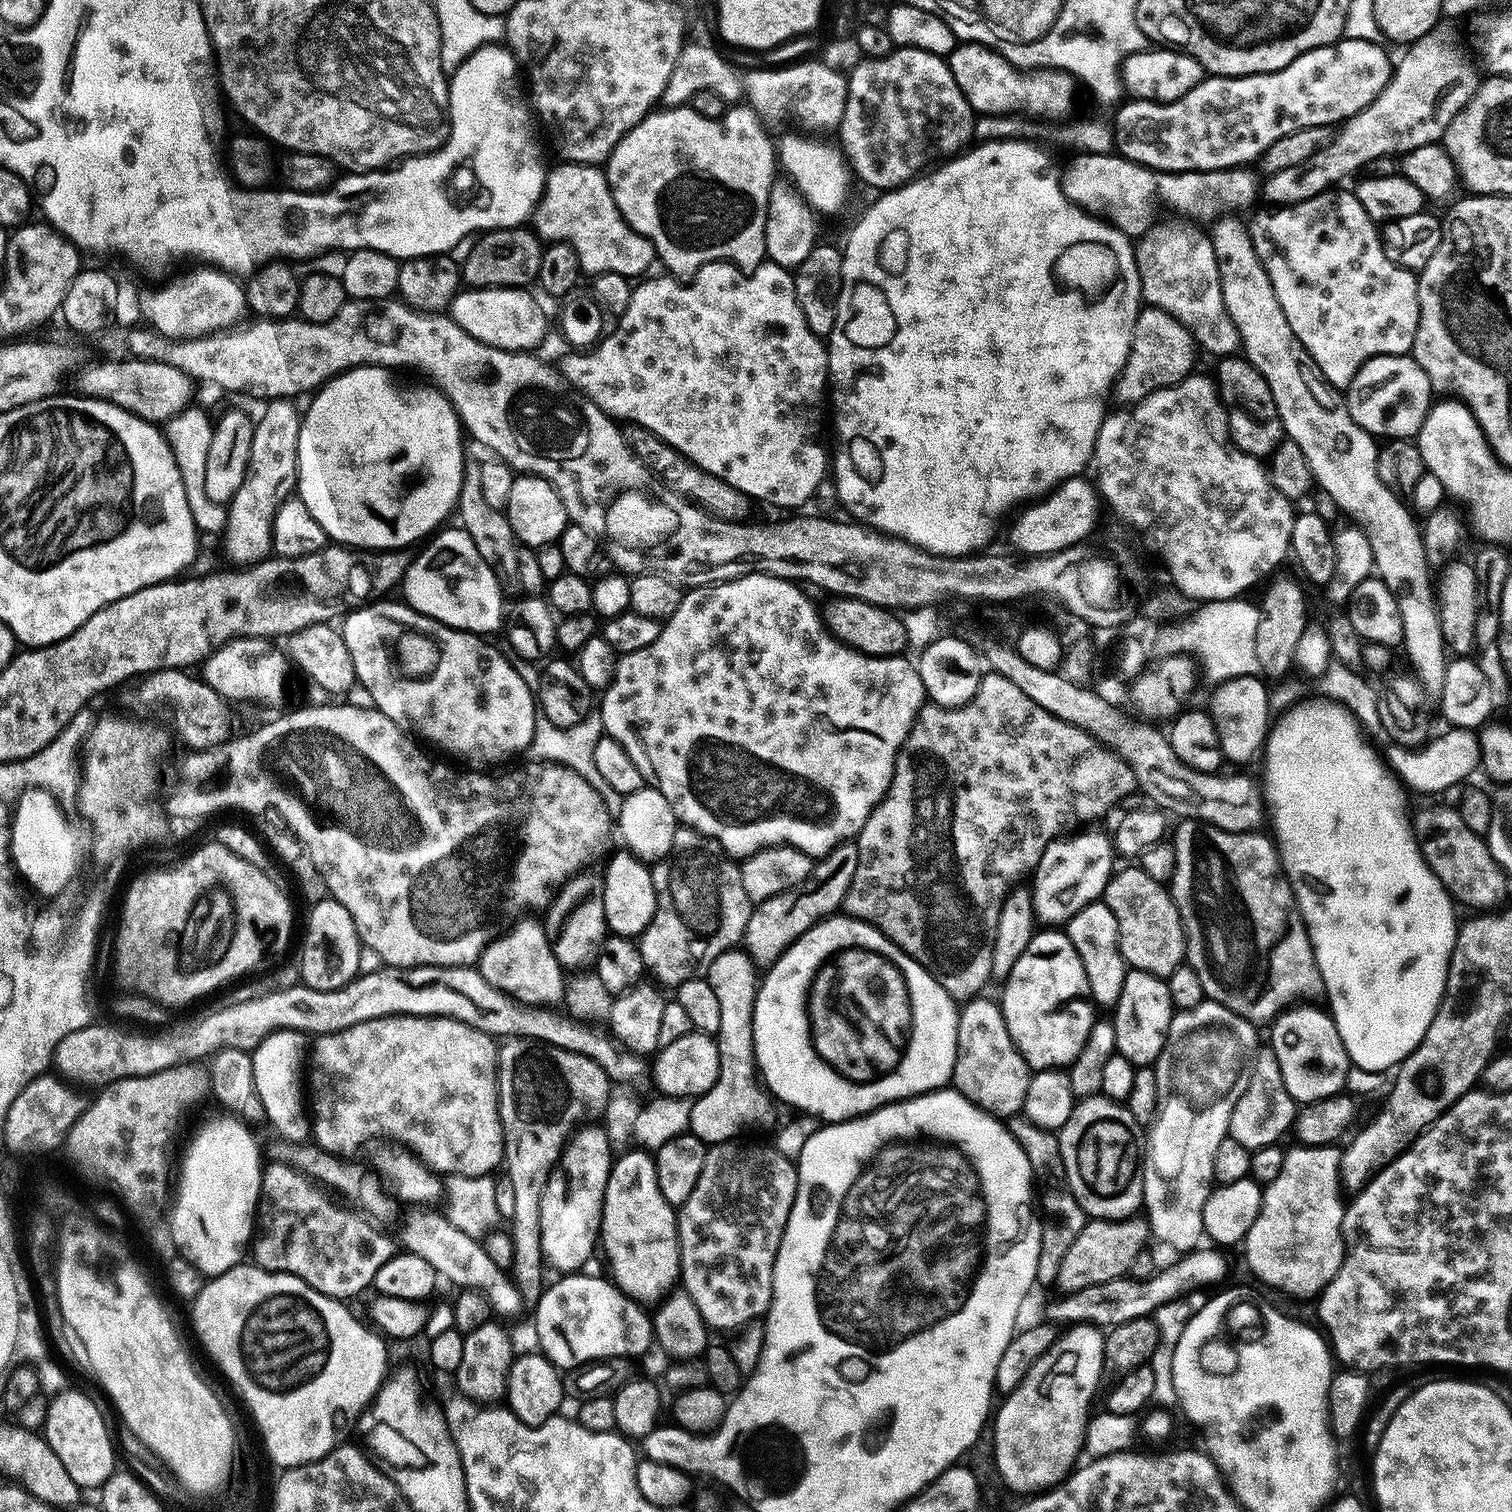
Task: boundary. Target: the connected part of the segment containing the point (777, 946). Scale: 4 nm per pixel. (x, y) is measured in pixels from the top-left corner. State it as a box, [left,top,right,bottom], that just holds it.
[742,842,858,970]

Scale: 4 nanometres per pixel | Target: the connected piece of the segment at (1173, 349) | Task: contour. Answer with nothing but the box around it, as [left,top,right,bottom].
[1114,306,1198,406]

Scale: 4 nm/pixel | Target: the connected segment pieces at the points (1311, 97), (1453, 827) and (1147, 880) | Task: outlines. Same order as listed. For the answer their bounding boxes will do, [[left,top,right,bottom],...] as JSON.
[[1115,38,1394,172],[1412,808,1508,910],[1102,866,1185,978]]

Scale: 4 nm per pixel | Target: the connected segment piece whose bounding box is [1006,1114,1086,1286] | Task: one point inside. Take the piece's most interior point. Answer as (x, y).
(1063, 1219)

